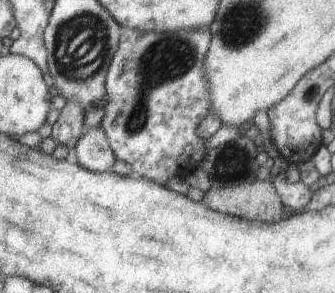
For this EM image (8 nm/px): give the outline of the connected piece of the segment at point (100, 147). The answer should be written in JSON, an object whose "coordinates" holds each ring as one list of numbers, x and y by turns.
{"coordinates":[[102,128,86,130,86,133,80,137,76,148,71,152,74,162,78,163,82,168,95,173,110,173,112,166,117,161,106,133]]}

